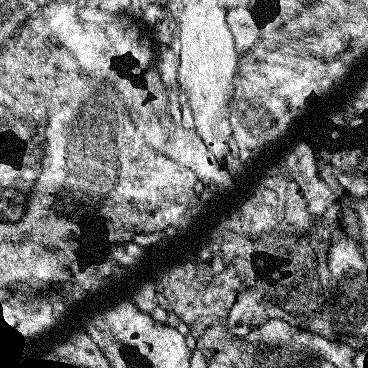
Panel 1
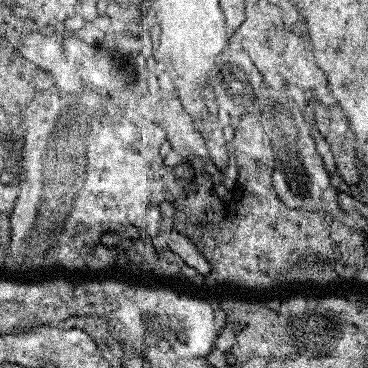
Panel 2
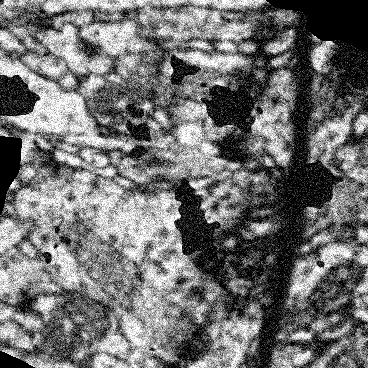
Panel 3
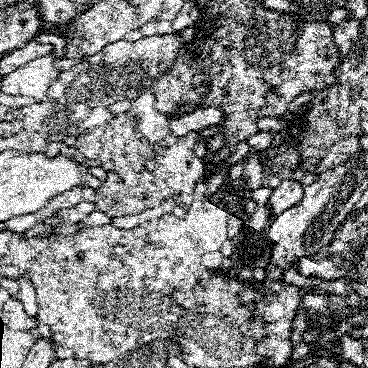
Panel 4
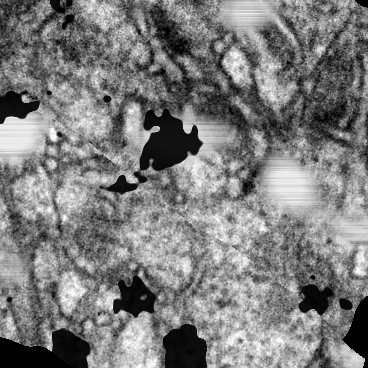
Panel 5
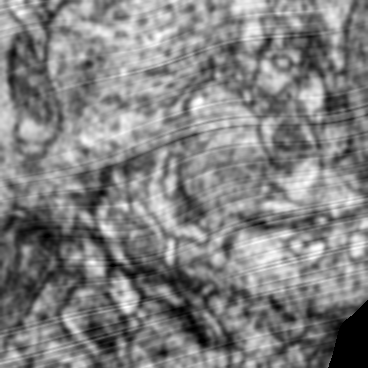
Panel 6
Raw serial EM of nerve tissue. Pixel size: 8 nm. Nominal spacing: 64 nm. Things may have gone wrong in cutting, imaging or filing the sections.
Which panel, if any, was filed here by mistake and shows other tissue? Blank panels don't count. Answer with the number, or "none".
none

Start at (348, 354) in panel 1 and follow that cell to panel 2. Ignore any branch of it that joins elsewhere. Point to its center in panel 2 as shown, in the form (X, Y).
(340, 308)

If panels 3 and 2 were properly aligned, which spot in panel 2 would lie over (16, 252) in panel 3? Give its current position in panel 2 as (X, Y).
(27, 68)

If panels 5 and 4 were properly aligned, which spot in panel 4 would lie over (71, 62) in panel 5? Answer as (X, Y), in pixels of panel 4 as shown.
(242, 47)

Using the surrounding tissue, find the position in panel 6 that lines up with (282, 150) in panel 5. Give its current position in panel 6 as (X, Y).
(77, 208)

